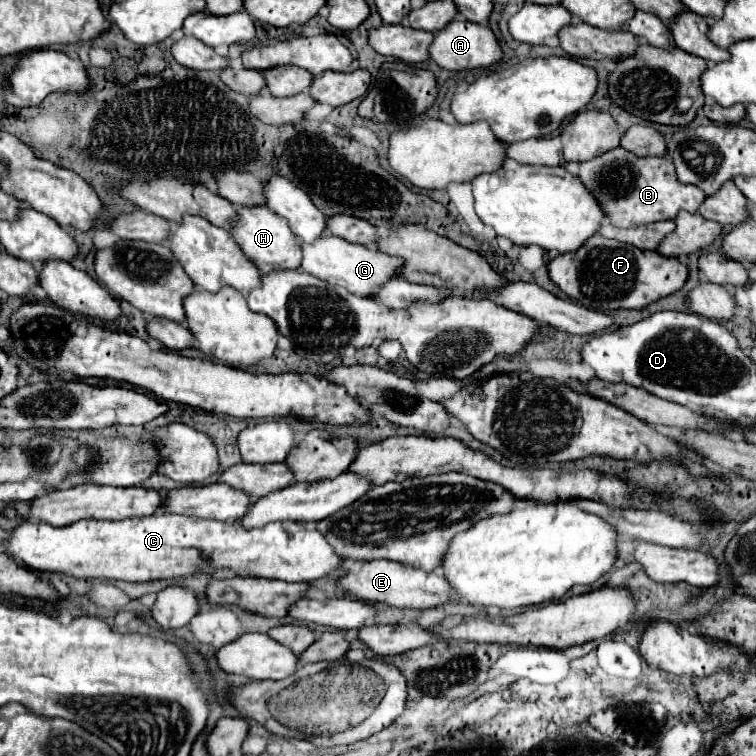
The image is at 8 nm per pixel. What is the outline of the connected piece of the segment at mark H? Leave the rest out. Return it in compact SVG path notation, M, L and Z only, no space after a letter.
M235 207L237 209L237 221L235 229L231 231L231 237L239 243L239 247L249 255L261 273L271 273L275 269L299 269L301 263L301 251L299 251L299 237L291 231L287 225L287 219L275 215L267 207Z

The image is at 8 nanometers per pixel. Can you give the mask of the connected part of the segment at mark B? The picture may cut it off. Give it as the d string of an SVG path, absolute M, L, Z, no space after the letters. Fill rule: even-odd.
M623 147L581 163L579 179L597 197L607 219L615 227L639 227L663 219L675 219L679 211L697 213L699 205L707 199L699 187L679 183L669 157L637 157Z

